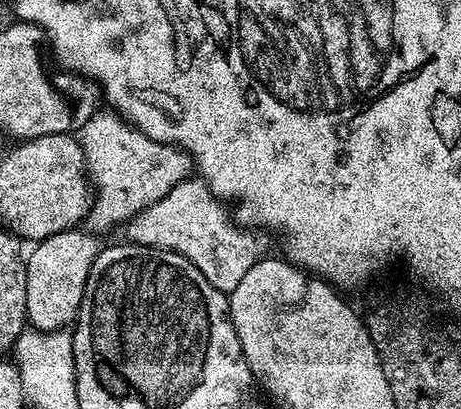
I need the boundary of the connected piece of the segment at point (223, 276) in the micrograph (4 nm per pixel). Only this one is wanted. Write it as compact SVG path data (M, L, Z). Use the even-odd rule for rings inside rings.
M189 177L174 185L166 197L123 224L123 238L143 247L161 247L178 252L203 273L214 289L231 293L265 251L256 236L259 234L248 229L239 231L237 220L232 220L224 207L227 206L213 195L203 179Z

